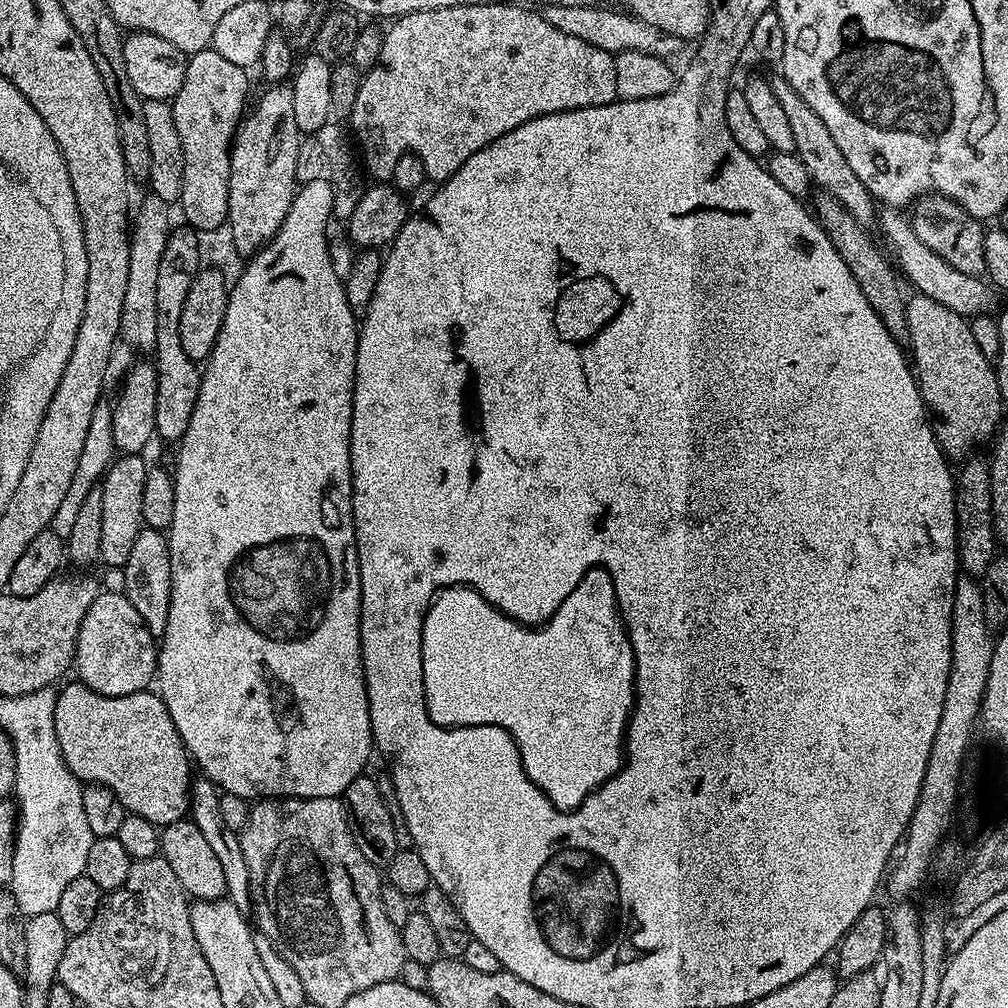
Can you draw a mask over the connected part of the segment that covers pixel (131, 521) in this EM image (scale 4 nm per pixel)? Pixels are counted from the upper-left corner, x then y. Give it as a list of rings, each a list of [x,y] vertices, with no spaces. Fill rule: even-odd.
[[[120,454],[115,457],[103,475],[102,483],[102,546],[100,560],[116,570],[123,569],[126,558],[138,538],[140,529],[145,527],[142,518],[142,489],[146,483],[149,465],[140,454]]]

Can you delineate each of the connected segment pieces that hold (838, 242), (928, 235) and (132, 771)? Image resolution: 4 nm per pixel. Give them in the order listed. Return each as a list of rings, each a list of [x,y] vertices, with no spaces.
[[[823,190],[817,191],[815,196],[816,221],[826,230],[826,234],[830,238],[830,242],[834,242],[838,254],[842,254],[842,262],[846,262],[846,266],[850,266],[850,274],[854,274],[858,286],[862,286],[862,294],[866,294],[866,302],[870,302],[870,306],[880,315],[886,330],[890,330],[893,338],[901,346],[907,345],[910,337],[906,326],[906,292],[900,289],[902,280],[893,261],[889,259],[885,249],[879,243],[876,245],[872,241],[871,234],[867,232],[869,229],[860,224],[858,218],[854,218],[854,214],[850,214],[850,210],[846,210],[846,206],[842,202],[838,202],[838,198],[834,198],[829,192]]]
[[[930,192],[927,196],[920,197],[910,208],[910,219],[914,234],[934,250],[954,270],[962,270],[962,274],[980,276],[986,266],[986,250],[984,249],[985,225],[975,220],[958,202],[954,202],[948,196],[940,196],[936,192]]]
[[[79,682],[68,684],[56,693],[54,734],[58,734],[58,746],[69,770],[85,785],[101,784],[103,788],[109,788],[118,802],[122,802],[125,813],[146,818],[146,822],[157,826],[178,822],[189,815],[188,798],[194,768],[188,749],[174,726],[174,718],[170,718],[170,710],[166,710],[155,691],[99,696]]]

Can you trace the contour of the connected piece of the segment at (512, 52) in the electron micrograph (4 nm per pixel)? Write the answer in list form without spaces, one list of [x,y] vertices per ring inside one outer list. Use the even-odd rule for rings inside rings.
[[[465,2],[462,6],[450,6],[442,10],[422,10],[411,12],[405,16],[393,19],[392,25],[387,25],[382,50],[378,50],[378,58],[372,68],[363,73],[358,90],[358,98],[354,98],[354,110],[350,117],[352,128],[356,131],[356,140],[360,143],[359,155],[362,157],[363,167],[367,175],[376,182],[388,182],[392,179],[392,171],[398,163],[398,158],[405,154],[417,156],[424,167],[424,175],[429,181],[443,182],[449,180],[470,158],[470,154],[478,154],[490,142],[494,142],[502,134],[522,126],[539,116],[554,114],[555,112],[569,112],[590,106],[606,106],[617,99],[616,75],[614,66],[616,61],[613,53],[598,50],[598,46],[590,46],[590,42],[582,42],[582,38],[574,38],[571,34],[562,34],[539,11],[527,12],[524,8],[515,8],[512,4],[472,4]]]

